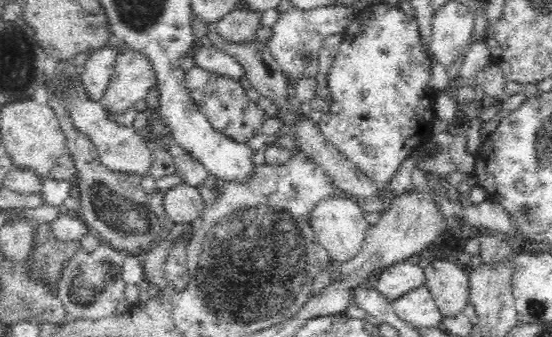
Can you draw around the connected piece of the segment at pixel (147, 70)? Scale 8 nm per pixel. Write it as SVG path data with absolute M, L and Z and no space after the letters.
M124 49L123 51L118 51L118 53L115 60L114 74L102 103L111 116L123 115L129 108L133 108L135 102L145 100L147 94L151 92L151 88L156 86L158 82L156 67L148 56L131 49Z

